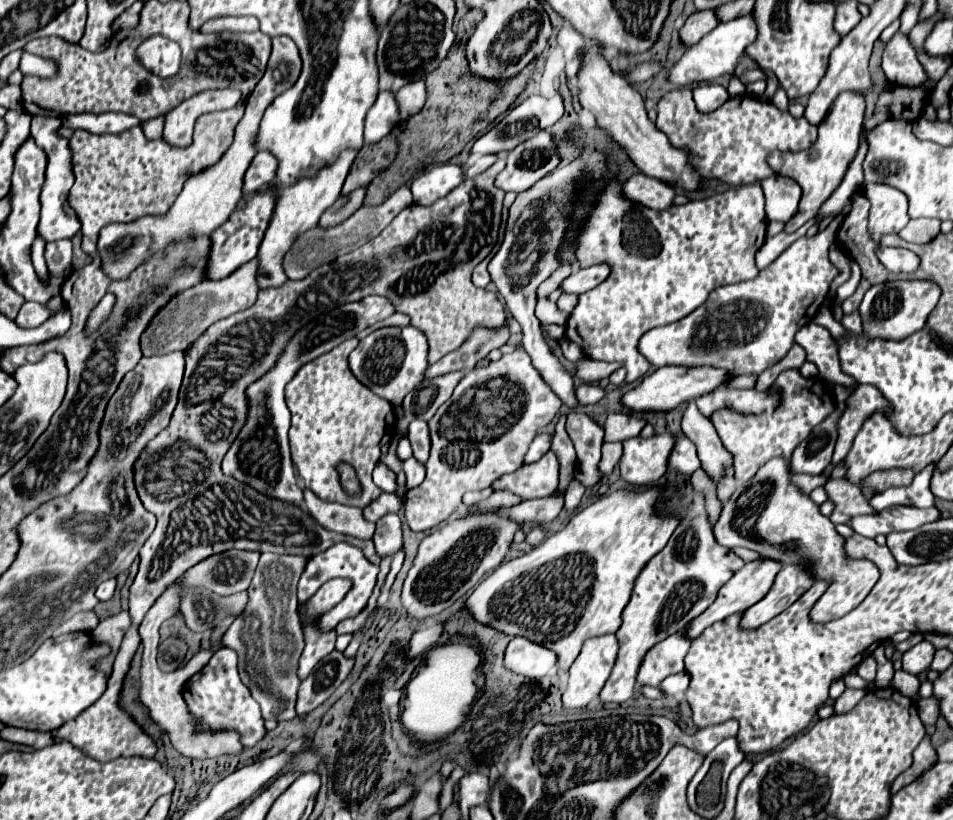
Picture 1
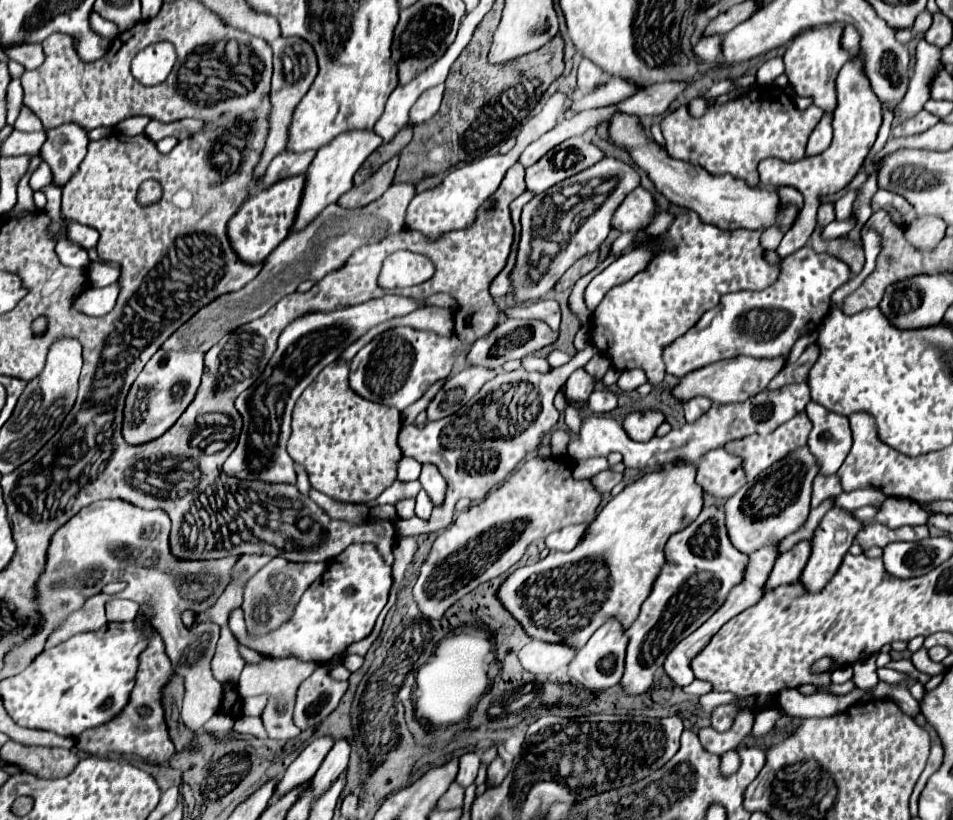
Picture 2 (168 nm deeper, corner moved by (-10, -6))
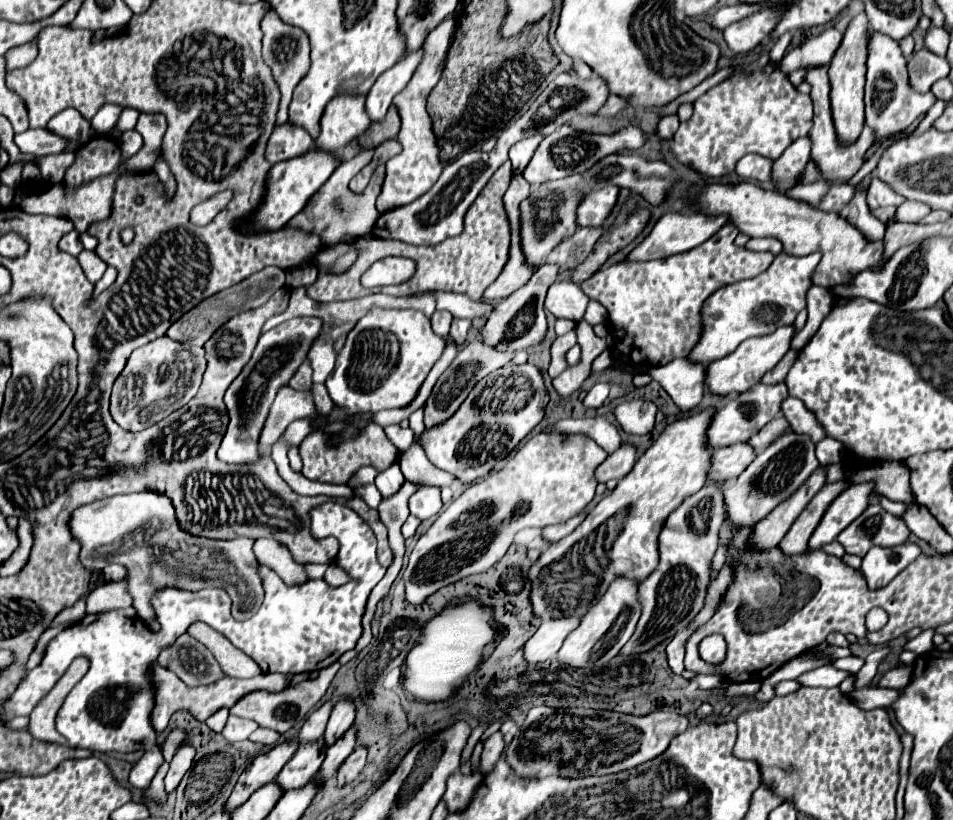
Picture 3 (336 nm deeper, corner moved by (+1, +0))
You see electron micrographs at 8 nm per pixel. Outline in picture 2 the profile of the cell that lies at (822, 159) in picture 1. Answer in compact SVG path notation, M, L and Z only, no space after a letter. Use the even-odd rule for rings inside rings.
M849 58L849 62L841 68L839 76L837 76L837 108L835 108L835 116L833 116L833 142L831 146L819 154L819 156L811 156L811 158L803 158L795 164L787 164L779 158L767 158L763 162L759 162L759 180L761 186L765 188L777 188L777 186L791 186L795 190L799 190L805 198L805 206L801 216L797 218L799 222L793 224L793 228L789 228L781 240L781 244L775 248L775 252L785 258L793 252L797 252L799 248L803 248L809 242L809 236L815 228L815 218L817 218L817 208L821 204L823 196L831 196L839 190L843 190L853 176L857 174L857 170L863 166L875 138L877 132L881 128L881 102L879 98L875 98L873 90L871 90L871 82L865 76L865 68L861 58Z

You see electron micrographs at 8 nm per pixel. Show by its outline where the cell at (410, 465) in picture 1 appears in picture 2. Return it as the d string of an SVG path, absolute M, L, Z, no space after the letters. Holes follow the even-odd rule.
M421 490L421 492L417 494L415 516L417 516L417 518L421 518L421 520L425 520L425 518L429 518L429 516L431 516L431 510L433 510L433 504L431 504L431 500L427 498L425 490Z

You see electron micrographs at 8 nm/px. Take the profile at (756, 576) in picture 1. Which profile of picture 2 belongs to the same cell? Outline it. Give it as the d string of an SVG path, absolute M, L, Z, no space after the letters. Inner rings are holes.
M801 540L791 550L781 554L773 566L773 572L767 580L765 590L773 590L779 584L797 582L809 560L809 554L811 554L811 540Z

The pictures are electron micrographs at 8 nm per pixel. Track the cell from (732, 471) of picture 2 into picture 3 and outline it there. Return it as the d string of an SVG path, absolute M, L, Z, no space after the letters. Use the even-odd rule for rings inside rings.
M732 444L726 448L714 450L710 458L708 468L708 480L710 482L726 482L730 478L736 478L744 468L756 458L752 446L748 444Z

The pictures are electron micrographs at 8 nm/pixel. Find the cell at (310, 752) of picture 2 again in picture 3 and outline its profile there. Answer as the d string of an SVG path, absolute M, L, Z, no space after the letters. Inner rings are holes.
M326 702L306 718L306 722L296 738L298 744L312 744L312 742L318 742L322 738L326 722L330 718L330 710L332 710L332 702Z

